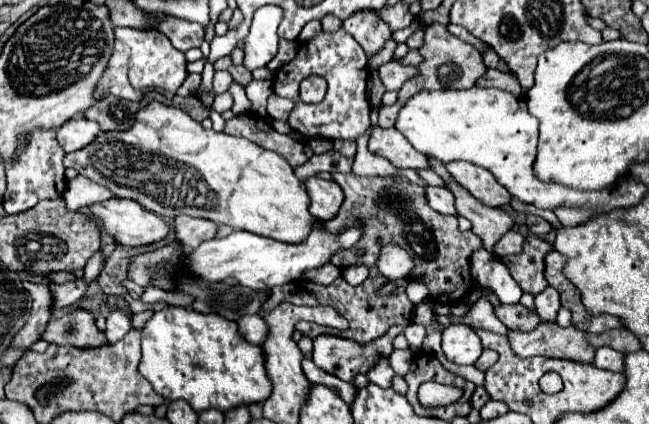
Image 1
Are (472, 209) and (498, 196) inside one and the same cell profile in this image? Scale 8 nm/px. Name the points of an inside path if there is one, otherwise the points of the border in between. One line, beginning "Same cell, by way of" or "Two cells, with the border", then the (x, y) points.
Two cells, with the border (445, 164), (449, 174), (464, 189), (467, 189), (468, 193), (475, 196), (485, 206), (505, 208)

